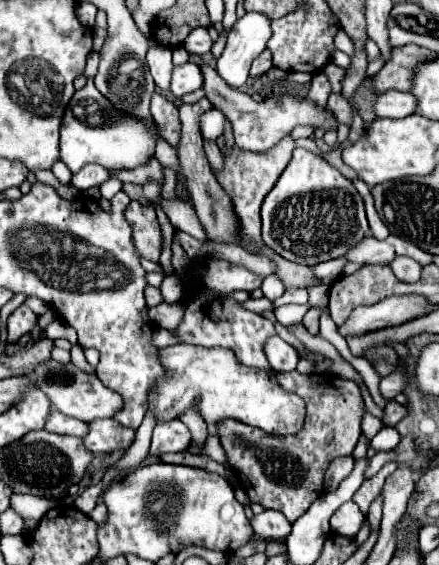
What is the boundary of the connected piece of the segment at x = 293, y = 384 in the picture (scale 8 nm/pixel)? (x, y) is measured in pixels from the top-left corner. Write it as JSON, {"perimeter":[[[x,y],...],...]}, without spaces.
{"perimeter":[[[298,371],[280,373],[280,385],[286,391],[300,395],[306,401],[306,423],[300,433],[278,437],[266,435],[262,429],[242,425],[234,419],[220,421],[218,437],[226,453],[226,459],[238,475],[250,501],[264,505],[264,509],[276,509],[292,523],[324,493],[322,481],[328,463],[334,457],[350,455],[360,439],[360,423],[364,417],[364,401],[360,387],[354,381],[328,377],[316,379],[316,375],[300,375]]]}

